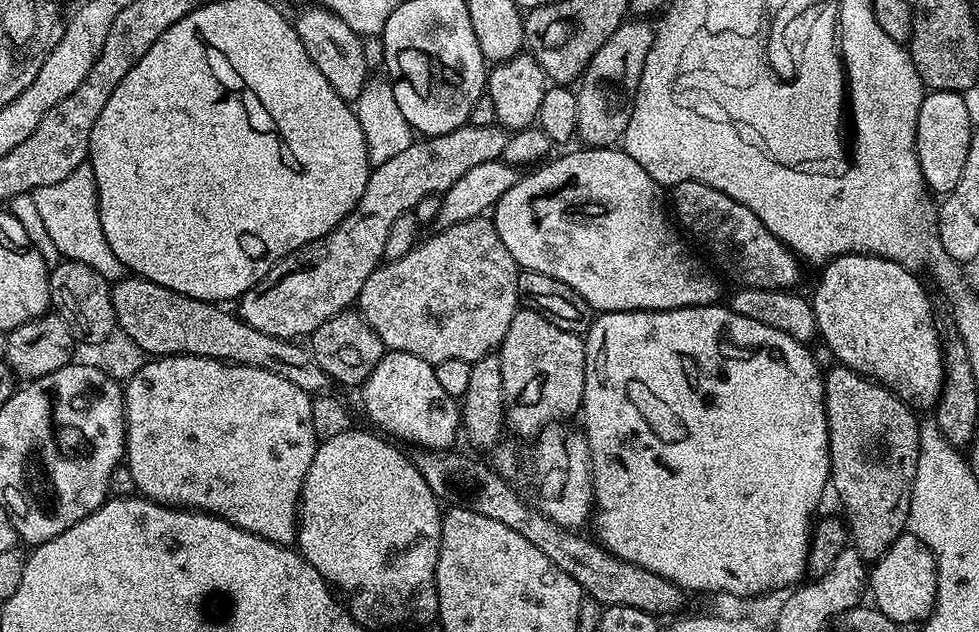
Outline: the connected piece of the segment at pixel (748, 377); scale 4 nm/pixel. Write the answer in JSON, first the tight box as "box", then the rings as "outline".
{"box":[582,303,832,596],"outline":[[[714,303],[665,312],[601,312],[588,327],[584,340],[586,382],[582,435],[588,441],[588,458],[592,466],[594,536],[605,552],[634,566],[642,566],[689,593],[760,596],[779,588],[791,589],[799,585],[808,572],[808,542],[812,538],[816,507],[824,496],[824,488],[826,492],[829,487],[832,470],[828,457],[822,368],[816,365],[809,349],[790,338],[790,334],[782,334],[782,330],[774,330],[774,326],[762,326],[762,322],[753,322],[751,318],[742,318],[742,314],[734,314],[731,307],[720,307],[719,303]]]}

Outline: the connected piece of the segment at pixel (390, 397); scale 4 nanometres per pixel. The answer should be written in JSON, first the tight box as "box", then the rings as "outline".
{"box":[362,351,461,452],"outline":[[[385,351],[384,356],[374,366],[368,379],[362,385],[364,391],[364,412],[377,424],[381,433],[417,444],[417,449],[432,449],[443,452],[451,449],[456,440],[456,432],[461,431],[460,405],[457,397],[448,396],[438,382],[435,367],[414,354]]]}

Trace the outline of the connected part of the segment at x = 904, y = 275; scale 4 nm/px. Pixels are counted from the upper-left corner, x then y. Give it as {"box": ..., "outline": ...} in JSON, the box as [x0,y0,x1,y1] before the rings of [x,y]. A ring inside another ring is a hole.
{"box":[810,252,944,409],"outline":[[[851,252],[845,256],[836,256],[833,260],[829,260],[827,264],[819,269],[820,281],[816,284],[816,289],[810,292],[812,301],[812,309],[814,310],[814,318],[816,319],[816,331],[819,339],[824,339],[824,344],[837,356],[839,363],[846,368],[852,368],[855,372],[860,372],[863,376],[870,380],[875,380],[878,384],[883,384],[896,397],[913,409],[920,408],[931,409],[935,405],[936,399],[940,396],[940,387],[944,385],[944,349],[942,347],[942,332],[938,327],[938,320],[932,317],[932,304],[928,301],[928,292],[920,285],[921,277],[915,272],[906,271],[901,264],[893,260],[887,260],[881,256],[863,256],[861,252]],[[848,315],[852,315],[852,320],[856,325],[851,328],[847,324]]]}

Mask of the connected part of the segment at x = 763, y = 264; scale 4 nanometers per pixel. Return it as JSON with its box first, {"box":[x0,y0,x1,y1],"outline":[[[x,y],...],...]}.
{"box":[670,180,801,290],"outline":[[[683,180],[671,185],[670,208],[680,219],[679,227],[689,232],[710,255],[716,264],[737,285],[758,290],[792,290],[800,280],[801,261],[742,202],[734,202],[722,190],[706,186],[697,180]]]}

